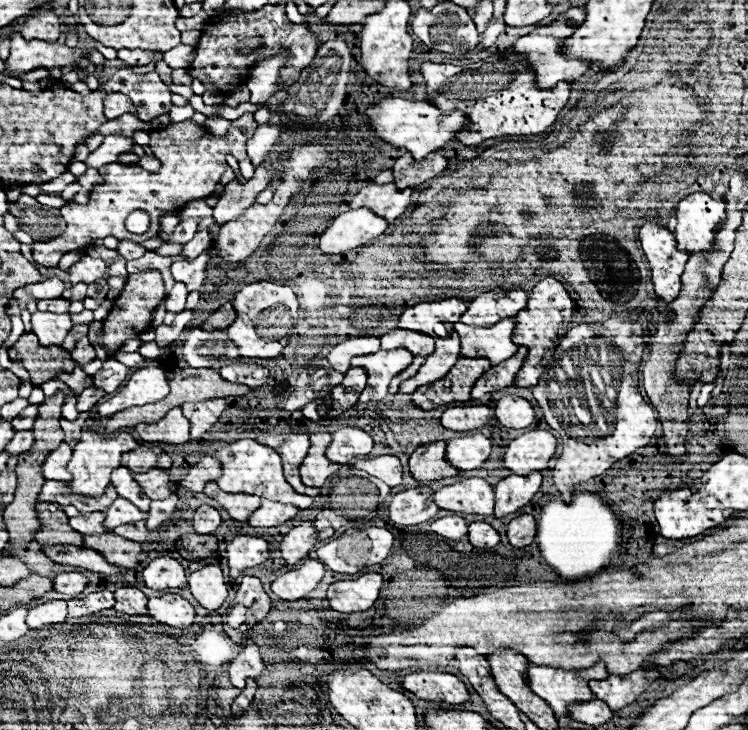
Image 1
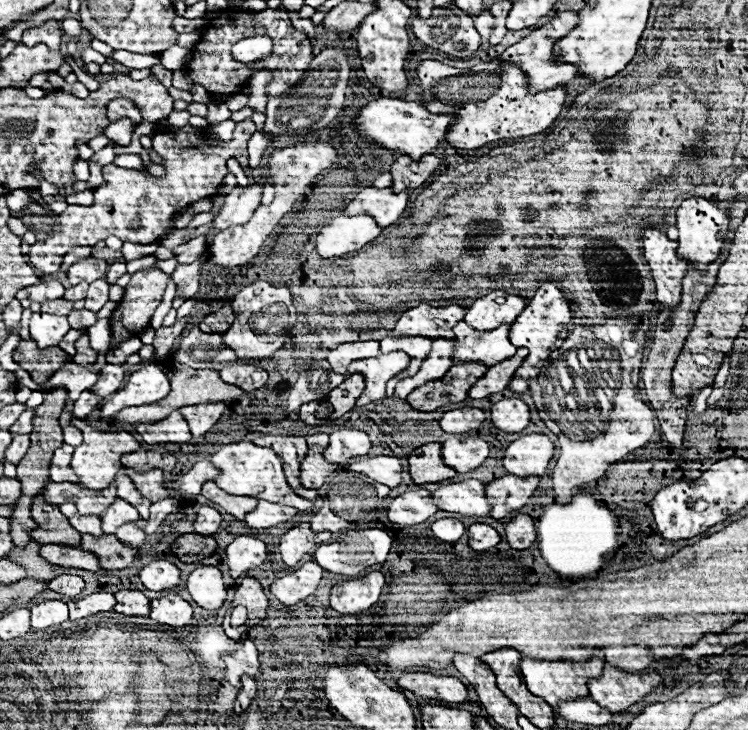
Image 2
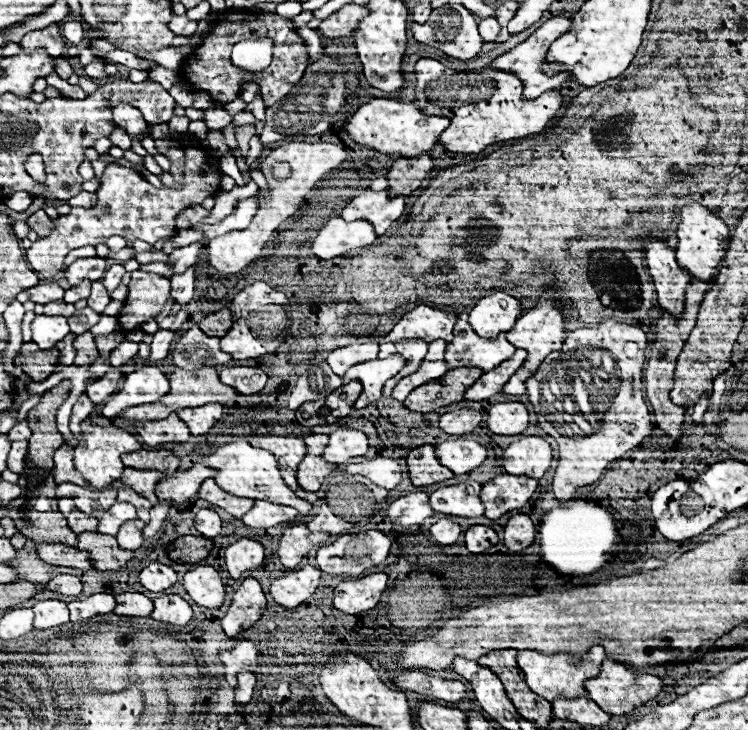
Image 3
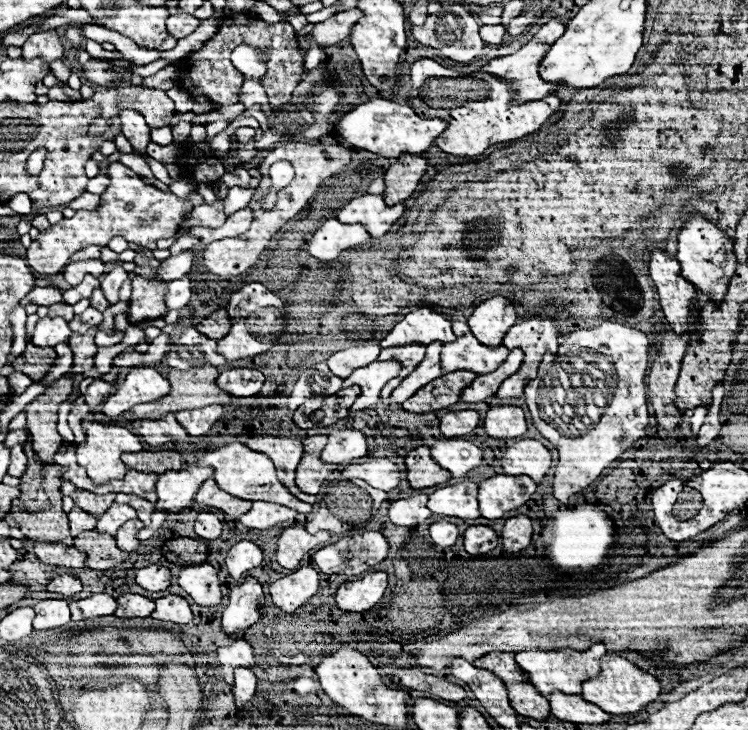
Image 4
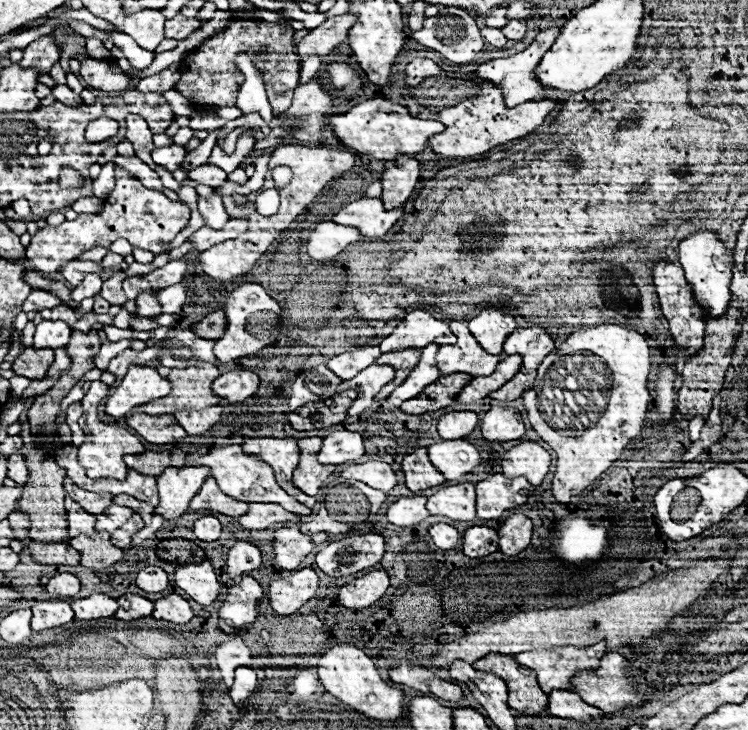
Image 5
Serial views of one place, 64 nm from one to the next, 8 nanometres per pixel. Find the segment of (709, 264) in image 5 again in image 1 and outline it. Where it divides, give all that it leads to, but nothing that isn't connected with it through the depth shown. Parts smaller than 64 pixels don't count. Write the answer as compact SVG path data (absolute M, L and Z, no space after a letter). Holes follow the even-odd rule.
M696 192L686 196L678 208L676 208L676 242L678 250L684 252L708 252L714 246L716 240L716 230L726 222L726 204L722 200L714 200L710 194Z

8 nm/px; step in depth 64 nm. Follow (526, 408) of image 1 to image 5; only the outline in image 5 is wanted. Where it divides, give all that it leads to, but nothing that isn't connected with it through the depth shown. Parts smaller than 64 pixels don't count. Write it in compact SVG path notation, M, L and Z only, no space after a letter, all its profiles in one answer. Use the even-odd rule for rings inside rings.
M490 408L480 424L482 438L488 442L510 442L524 436L526 428L516 408Z

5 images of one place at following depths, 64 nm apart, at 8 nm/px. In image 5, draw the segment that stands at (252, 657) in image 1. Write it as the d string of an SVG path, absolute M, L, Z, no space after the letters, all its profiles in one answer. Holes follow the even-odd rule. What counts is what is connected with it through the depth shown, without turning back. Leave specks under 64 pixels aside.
M236 636L236 638L230 640L230 642L222 642L222 644L216 648L214 656L216 656L218 668L222 670L222 678L224 678L224 682L226 682L228 686L232 686L232 682L234 682L234 670L236 670L238 666L248 666L248 662L250 662L250 658L252 658L240 636Z

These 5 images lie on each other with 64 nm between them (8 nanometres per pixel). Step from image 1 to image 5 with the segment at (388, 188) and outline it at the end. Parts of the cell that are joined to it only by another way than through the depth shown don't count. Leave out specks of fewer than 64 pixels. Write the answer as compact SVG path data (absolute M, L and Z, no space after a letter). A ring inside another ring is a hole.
M360 198L346 204L338 214L332 216L334 222L358 228L364 240L380 240L402 216L402 208L384 210L380 198Z

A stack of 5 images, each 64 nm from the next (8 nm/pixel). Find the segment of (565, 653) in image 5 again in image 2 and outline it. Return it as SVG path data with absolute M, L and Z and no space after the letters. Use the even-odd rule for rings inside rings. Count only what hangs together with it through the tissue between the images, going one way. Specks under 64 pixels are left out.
M522 654L520 658L520 668L524 674L524 682L528 686L528 690L540 698L544 698L550 706L556 708L556 704L560 700L576 700L576 698L586 698L588 696L588 688L586 682L588 678L598 678L602 674L602 660L588 660L586 664L574 664L568 660L538 660L532 656Z

